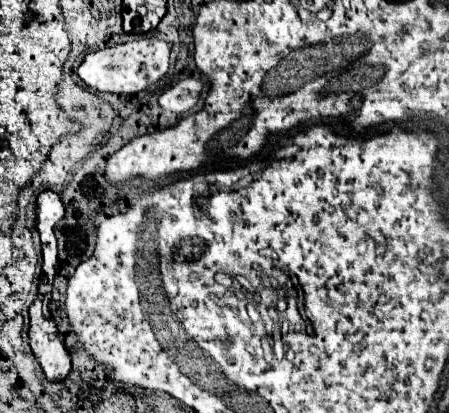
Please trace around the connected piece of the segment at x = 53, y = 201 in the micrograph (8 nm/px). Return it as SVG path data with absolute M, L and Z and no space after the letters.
M42 192L38 196L38 232L42 236L42 244L54 244L54 226L64 218L66 204L62 202L60 194L56 192Z

